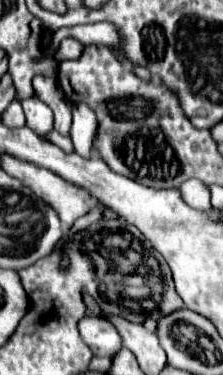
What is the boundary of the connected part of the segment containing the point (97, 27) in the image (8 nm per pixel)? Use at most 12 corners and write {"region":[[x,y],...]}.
{"region":[[110,22],[60,28],[52,35],[53,56],[64,38],[82,44],[108,46],[120,60],[128,60],[122,50],[122,34]]}

